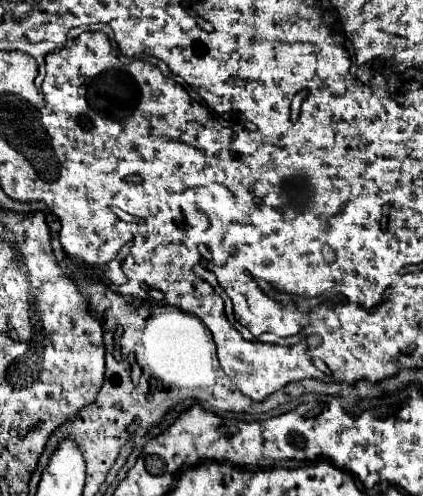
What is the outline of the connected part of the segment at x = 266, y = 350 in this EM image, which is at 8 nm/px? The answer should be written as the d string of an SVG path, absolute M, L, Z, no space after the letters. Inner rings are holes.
M213 333L217 345L217 357L223 371L229 379L239 387L241 393L251 397L253 401L265 401L271 393L283 389L287 383L301 381L301 379L321 379L331 381L329 375L321 373L313 361L311 353L307 353L305 345L265 345L265 343L247 343L241 333Z

